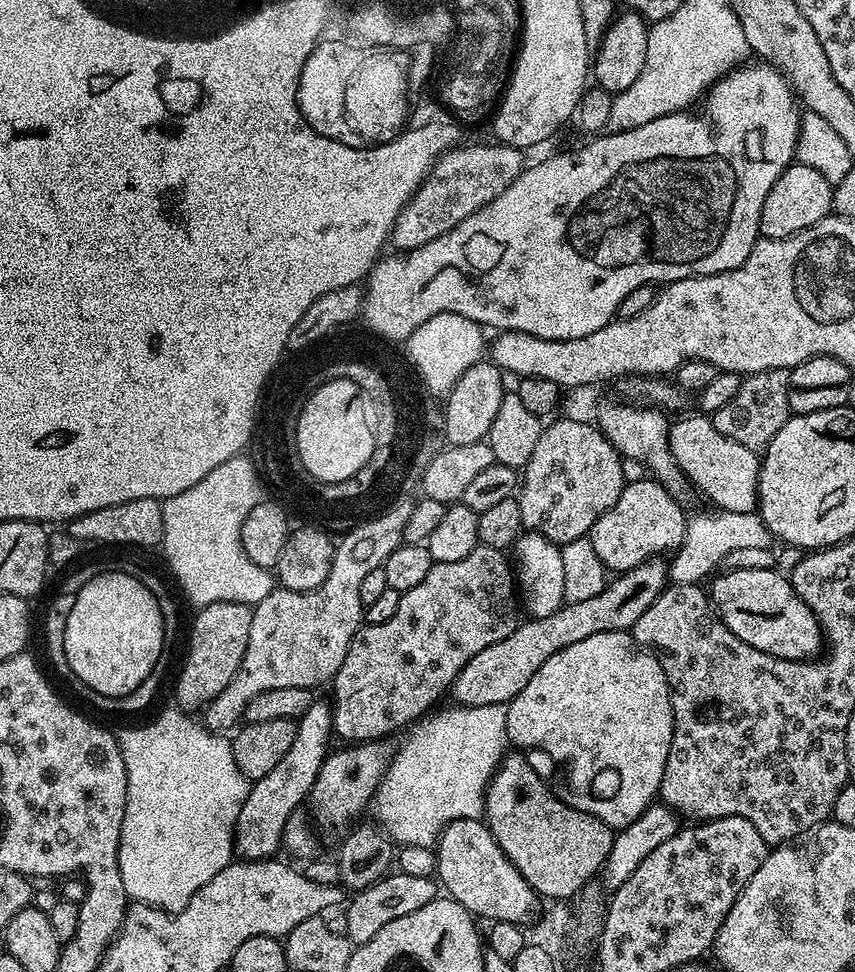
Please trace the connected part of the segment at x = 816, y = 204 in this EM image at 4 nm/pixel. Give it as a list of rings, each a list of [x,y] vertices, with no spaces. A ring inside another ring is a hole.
[[[799,162],[789,164],[788,169],[780,175],[778,182],[770,186],[770,194],[766,194],[766,202],[762,202],[760,215],[760,234],[765,240],[781,240],[790,238],[818,222],[822,222],[832,212],[833,184],[826,182],[814,166],[806,166]]]

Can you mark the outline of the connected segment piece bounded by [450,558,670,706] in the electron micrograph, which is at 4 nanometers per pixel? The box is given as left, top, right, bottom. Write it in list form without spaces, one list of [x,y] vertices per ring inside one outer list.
[[[653,558],[609,579],[602,591],[592,598],[572,604],[564,602],[552,614],[525,619],[525,624],[524,621],[517,623],[515,630],[502,638],[502,642],[486,646],[486,650],[474,654],[474,658],[462,666],[452,683],[450,696],[460,706],[507,706],[518,690],[534,678],[534,670],[538,670],[550,654],[558,654],[558,650],[566,650],[566,646],[574,646],[574,642],[582,642],[582,638],[591,638],[593,634],[628,632],[669,583],[668,564],[663,559]]]

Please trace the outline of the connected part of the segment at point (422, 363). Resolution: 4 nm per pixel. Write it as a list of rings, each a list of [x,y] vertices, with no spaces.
[[[434,314],[434,318],[426,318],[426,322],[422,322],[422,326],[408,336],[406,359],[417,364],[430,394],[435,398],[444,398],[458,378],[470,370],[470,366],[480,363],[486,352],[484,335],[486,332],[481,325],[470,318],[462,318],[462,314]]]

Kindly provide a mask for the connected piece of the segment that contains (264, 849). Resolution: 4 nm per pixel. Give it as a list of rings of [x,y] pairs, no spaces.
[[[313,699],[306,714],[296,721],[294,743],[278,761],[278,766],[274,766],[270,774],[251,781],[236,823],[234,852],[239,859],[266,860],[281,851],[286,822],[297,813],[299,808],[296,807],[307,801],[308,793],[318,778],[318,770],[322,770],[324,757],[330,751],[328,739],[333,739],[333,736],[331,703],[327,699]]]

